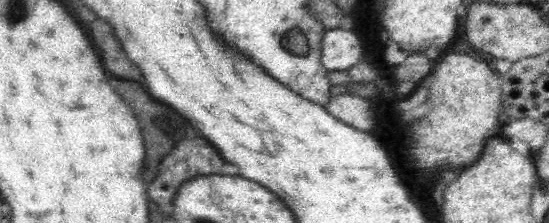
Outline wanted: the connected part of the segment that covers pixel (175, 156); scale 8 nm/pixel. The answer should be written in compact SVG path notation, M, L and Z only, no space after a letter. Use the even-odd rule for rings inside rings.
M202 137L194 138L194 140L182 140L173 146L174 150L162 158L160 168L158 168L156 176L152 182L146 184L146 194L150 196L148 200L156 202L156 204L168 204L172 200L172 194L178 190L181 182L194 178L198 174L216 174L222 168L222 159L216 152L216 149Z

